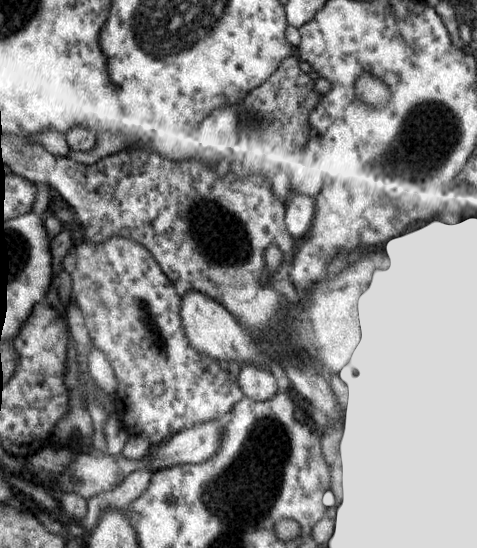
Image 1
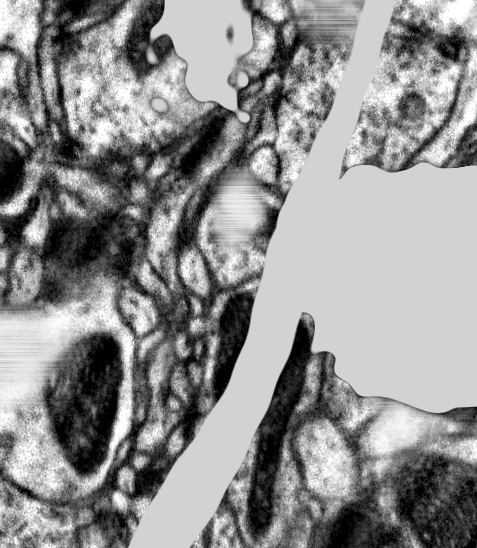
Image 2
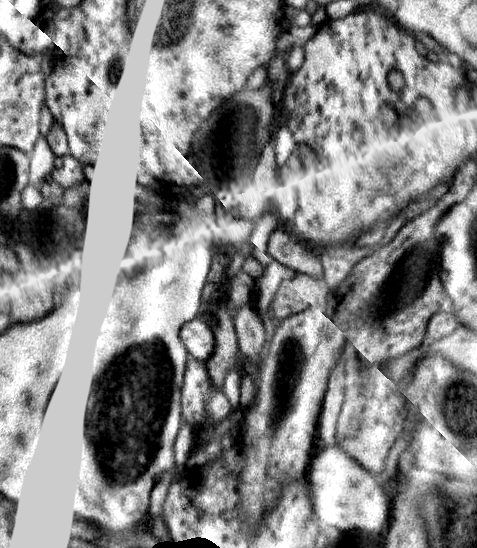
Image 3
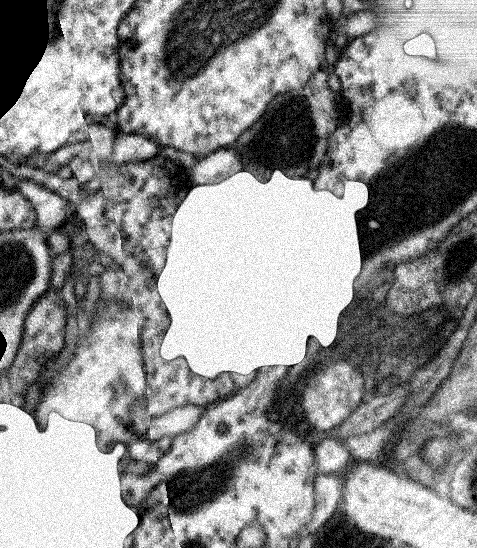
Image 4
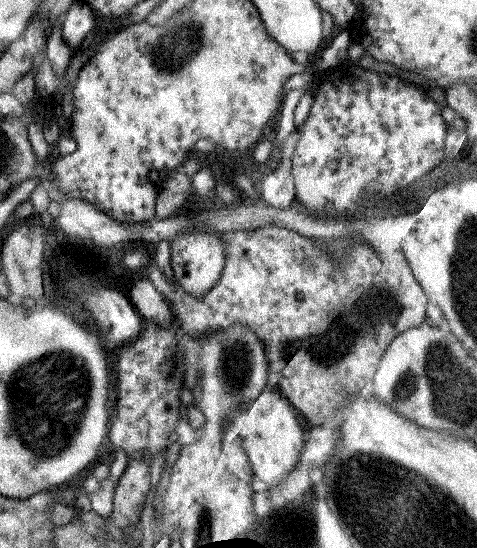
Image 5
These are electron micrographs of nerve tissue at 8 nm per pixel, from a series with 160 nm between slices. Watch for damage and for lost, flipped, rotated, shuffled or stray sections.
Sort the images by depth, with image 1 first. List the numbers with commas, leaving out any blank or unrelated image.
1, 4, 3, 2, 5

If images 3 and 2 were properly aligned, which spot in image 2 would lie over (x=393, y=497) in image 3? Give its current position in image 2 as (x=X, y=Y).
(x=389, y=477)

